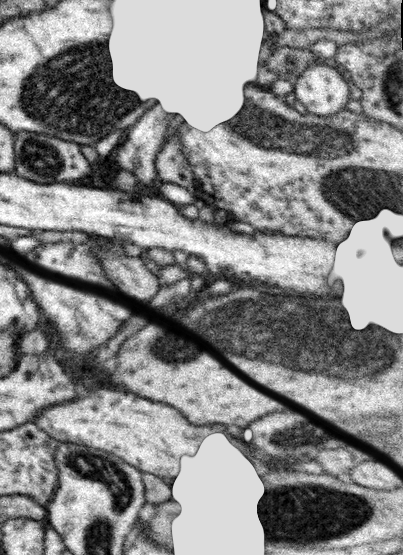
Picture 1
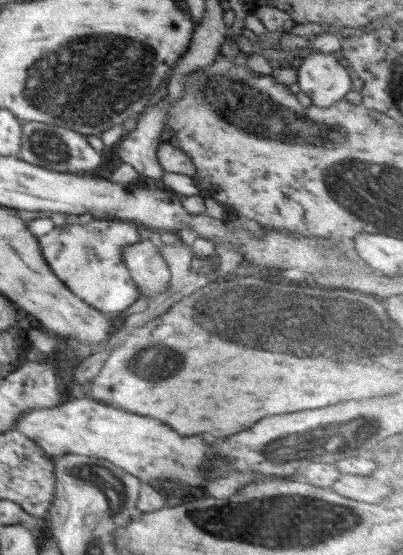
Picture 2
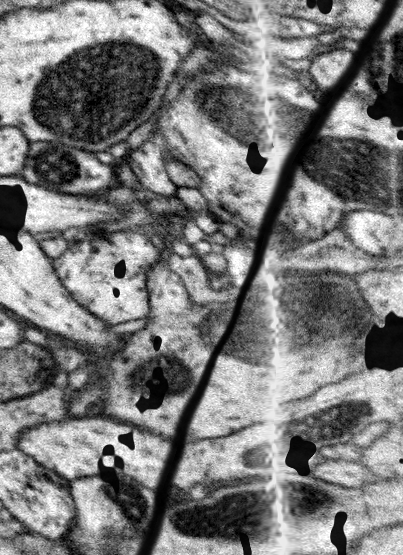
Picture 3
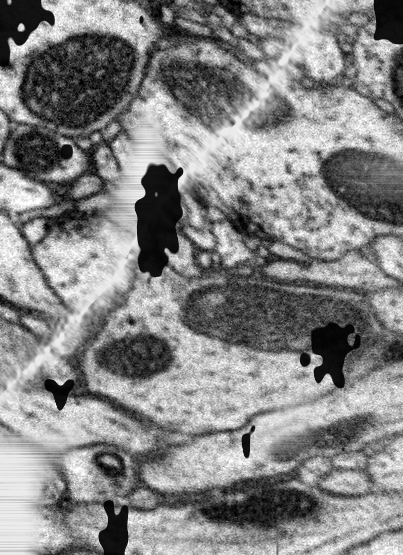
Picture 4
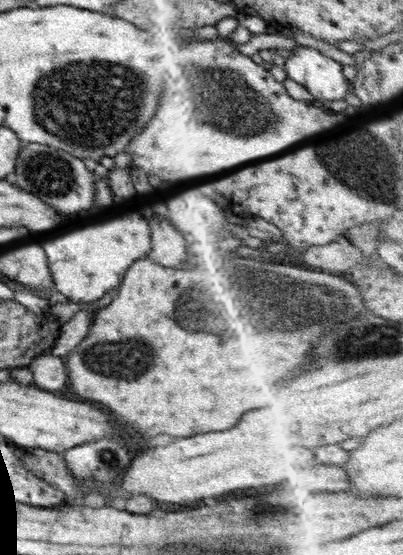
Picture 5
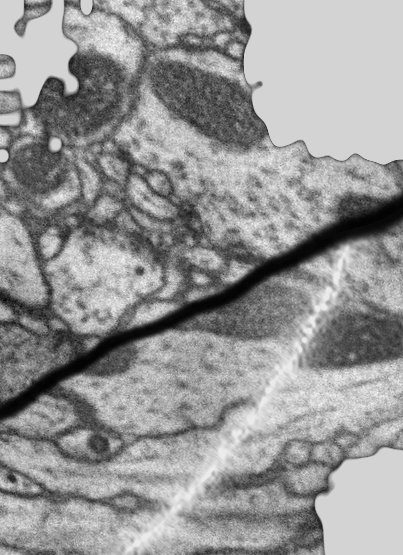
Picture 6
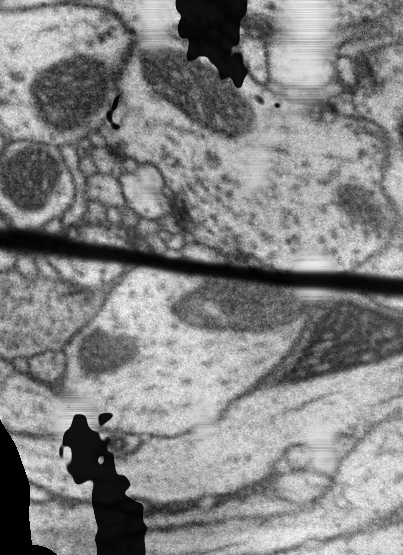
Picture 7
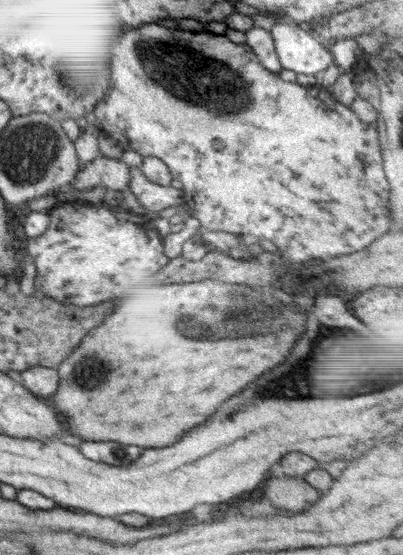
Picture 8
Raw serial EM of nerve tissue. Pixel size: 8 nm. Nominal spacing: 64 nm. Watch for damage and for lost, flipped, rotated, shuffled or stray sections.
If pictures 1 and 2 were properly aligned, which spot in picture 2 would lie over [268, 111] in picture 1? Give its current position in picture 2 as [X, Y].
[272, 104]

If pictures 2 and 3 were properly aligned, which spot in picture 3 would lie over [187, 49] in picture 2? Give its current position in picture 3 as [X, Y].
[198, 62]

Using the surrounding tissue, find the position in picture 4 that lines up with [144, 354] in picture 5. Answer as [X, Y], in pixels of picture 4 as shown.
[152, 353]

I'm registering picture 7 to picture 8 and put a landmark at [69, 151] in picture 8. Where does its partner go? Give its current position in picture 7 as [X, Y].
[65, 173]

